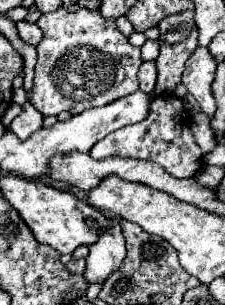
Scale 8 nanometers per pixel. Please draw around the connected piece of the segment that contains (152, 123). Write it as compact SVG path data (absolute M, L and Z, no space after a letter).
M173 94L157 96L151 102L151 114L143 122L111 132L103 140L99 140L91 148L89 154L96 160L113 156L113 154L153 160L161 164L175 178L193 178L203 168L203 152L193 140L193 134L189 128L189 112L185 108L185 102Z

